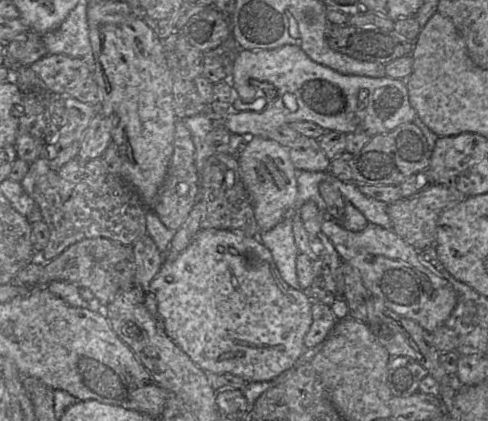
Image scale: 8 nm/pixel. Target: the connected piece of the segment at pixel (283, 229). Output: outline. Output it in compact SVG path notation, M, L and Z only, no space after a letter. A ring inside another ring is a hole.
M291 212L274 228L260 232L258 238L271 252L281 278L293 289L300 289L296 273L299 250L292 230Z

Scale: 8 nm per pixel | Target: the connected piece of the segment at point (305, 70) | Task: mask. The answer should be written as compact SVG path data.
M299 46L240 49L230 75L234 104L225 117L231 134L267 137L274 129L296 121L311 121L343 133L386 134L417 116L411 106L406 80L388 76L344 75L313 61Z

